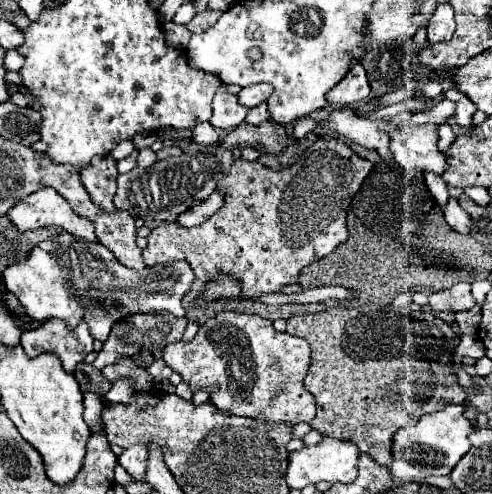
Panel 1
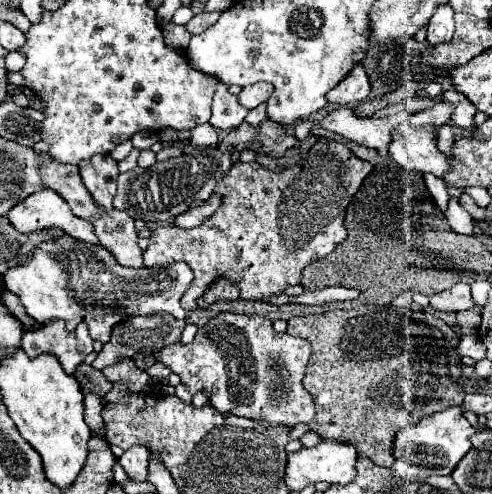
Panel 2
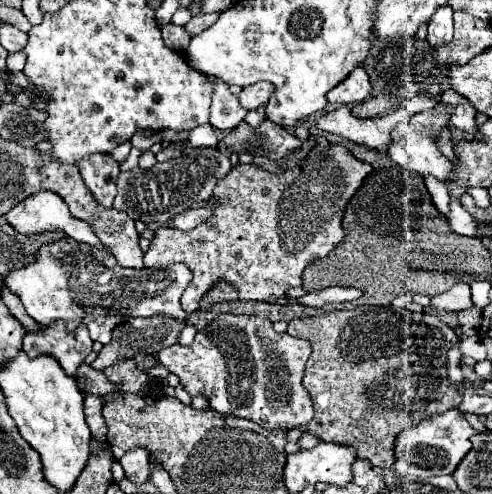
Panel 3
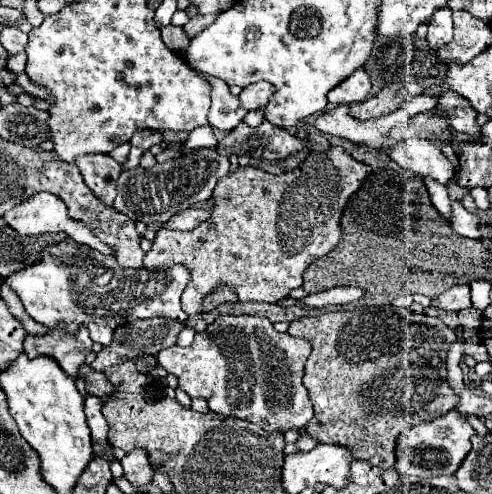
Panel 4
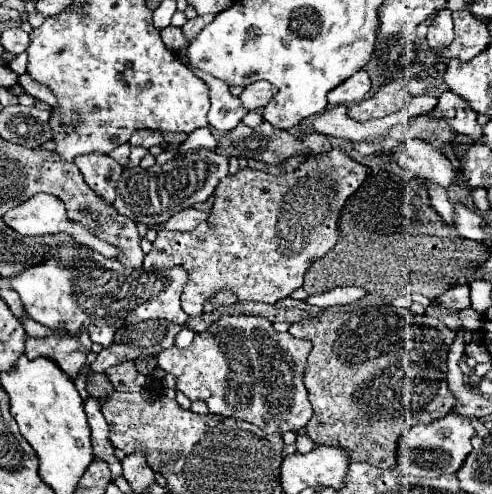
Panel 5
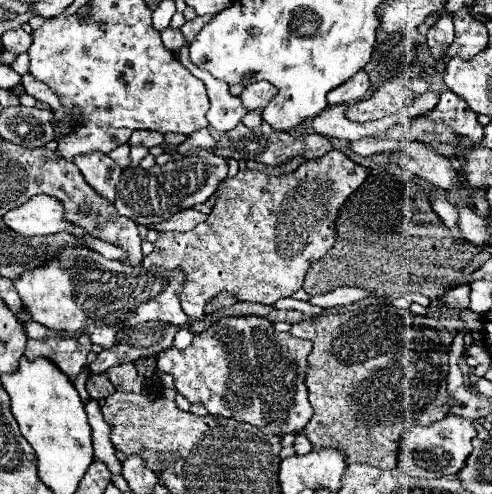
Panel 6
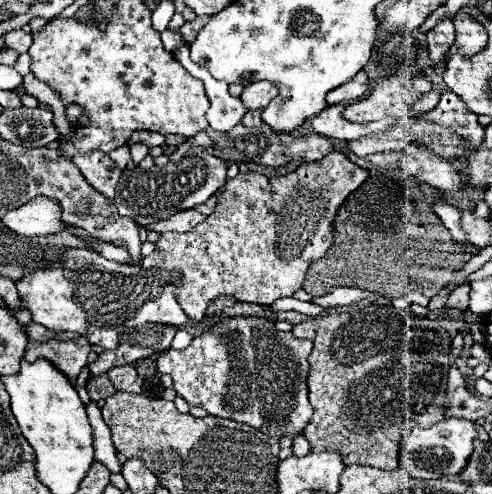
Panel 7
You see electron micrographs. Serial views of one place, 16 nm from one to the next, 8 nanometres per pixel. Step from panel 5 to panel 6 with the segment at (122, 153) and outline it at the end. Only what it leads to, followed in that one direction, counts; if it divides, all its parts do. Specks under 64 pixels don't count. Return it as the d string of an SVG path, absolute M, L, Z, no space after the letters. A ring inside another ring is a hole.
M122 144L120 148L112 150L108 156L110 156L122 170L132 168L132 162L130 162L130 146L128 146L128 144Z

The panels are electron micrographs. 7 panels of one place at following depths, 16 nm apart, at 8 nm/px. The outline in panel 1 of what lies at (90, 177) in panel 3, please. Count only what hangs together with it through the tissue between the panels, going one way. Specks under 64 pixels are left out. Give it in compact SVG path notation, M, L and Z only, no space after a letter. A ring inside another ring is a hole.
M94 156L84 166L84 172L80 172L80 176L92 202L102 210L112 212L114 210L112 198L116 194L116 178L118 178L118 168L112 156Z

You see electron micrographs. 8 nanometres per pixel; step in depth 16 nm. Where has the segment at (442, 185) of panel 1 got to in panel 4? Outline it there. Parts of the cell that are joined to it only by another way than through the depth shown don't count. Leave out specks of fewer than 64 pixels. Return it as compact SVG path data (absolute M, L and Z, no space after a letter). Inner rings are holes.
M426 180L426 188L430 192L430 200L432 206L444 216L444 220L450 224L452 222L452 206L450 206L450 198L448 198L448 190L446 186L434 182L434 180Z

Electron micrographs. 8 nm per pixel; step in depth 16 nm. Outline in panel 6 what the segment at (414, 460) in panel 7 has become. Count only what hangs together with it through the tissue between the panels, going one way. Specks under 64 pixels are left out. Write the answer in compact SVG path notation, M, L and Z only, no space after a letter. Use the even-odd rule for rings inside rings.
M454 415L446 416L428 428L416 426L406 436L402 436L398 466L414 478L436 478L444 474L458 474L464 468L468 456L472 454L474 436L476 430L472 422Z

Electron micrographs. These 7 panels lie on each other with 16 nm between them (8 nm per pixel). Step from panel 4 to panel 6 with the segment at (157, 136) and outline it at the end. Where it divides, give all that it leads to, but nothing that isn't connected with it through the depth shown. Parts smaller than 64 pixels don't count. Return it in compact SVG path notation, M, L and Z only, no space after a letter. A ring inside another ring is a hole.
M136 130L129 140L130 145L142 144L148 149L154 146L159 146L162 143L164 143L164 136L159 132L150 130Z

